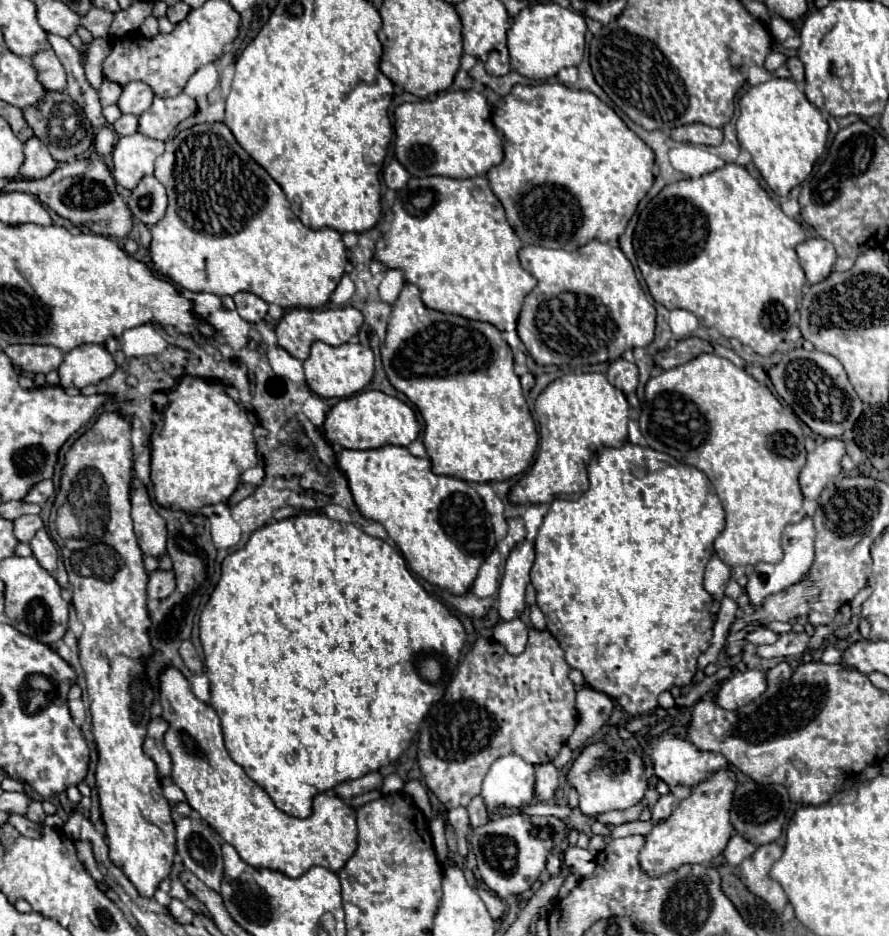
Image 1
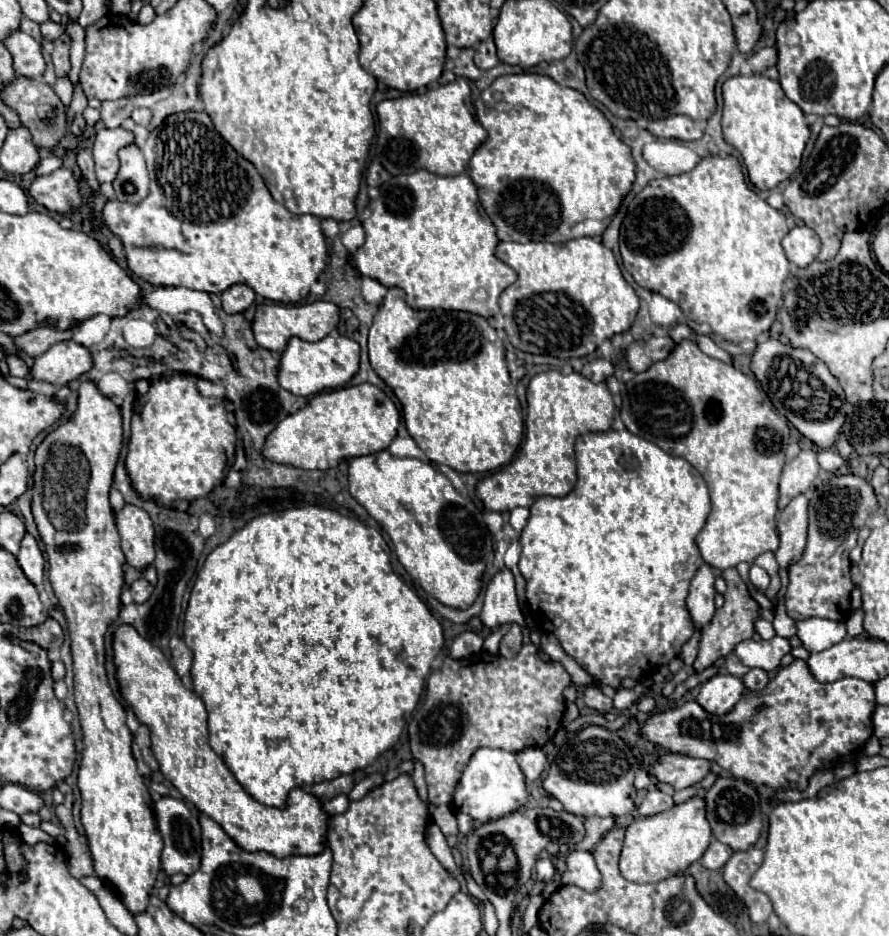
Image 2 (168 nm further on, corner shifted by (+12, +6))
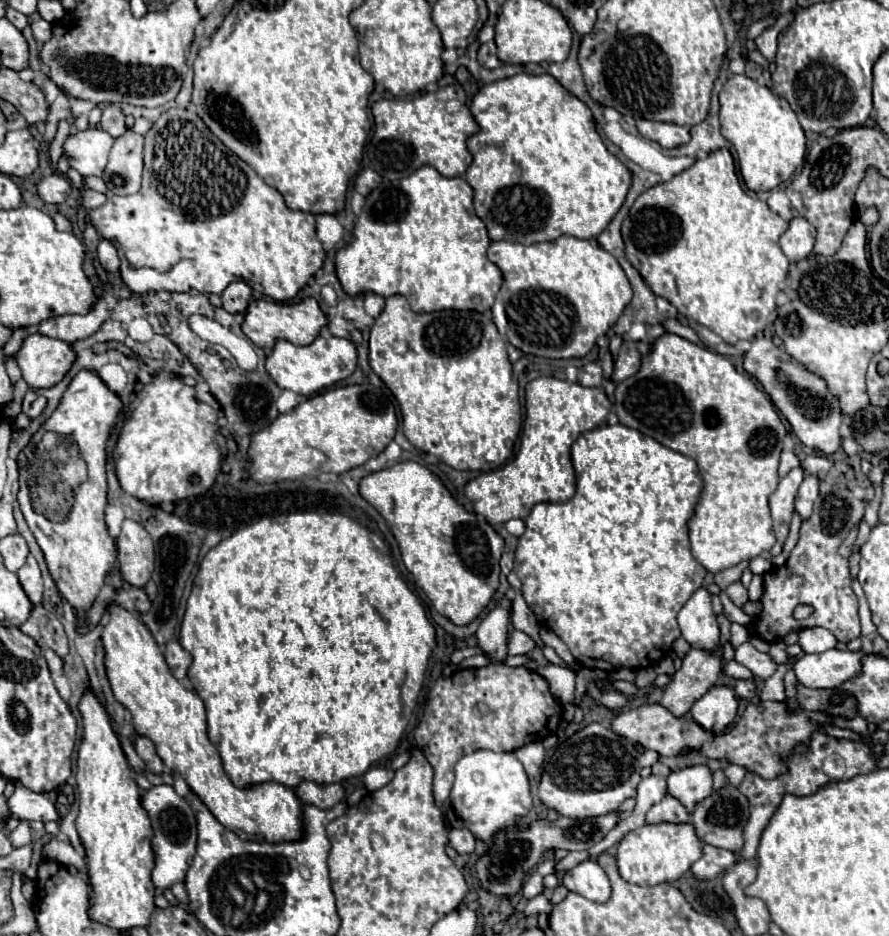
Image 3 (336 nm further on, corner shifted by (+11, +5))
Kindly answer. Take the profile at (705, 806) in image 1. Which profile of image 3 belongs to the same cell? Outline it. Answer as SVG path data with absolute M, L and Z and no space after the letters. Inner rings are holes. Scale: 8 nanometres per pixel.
M658 823L658 825L642 825L630 831L620 843L616 851L616 865L628 883L636 883L642 887L658 885L658 883L672 883L680 879L694 861L702 855L702 843L694 833L690 823L674 825L674 823Z

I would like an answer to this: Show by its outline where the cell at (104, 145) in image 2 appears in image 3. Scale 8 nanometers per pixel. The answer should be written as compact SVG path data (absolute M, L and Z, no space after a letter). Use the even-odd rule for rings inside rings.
M84 129L70 133L64 141L64 157L68 159L68 165L76 169L82 177L96 175L100 177L106 163L108 163L108 151L114 145L114 137L110 137L102 129Z

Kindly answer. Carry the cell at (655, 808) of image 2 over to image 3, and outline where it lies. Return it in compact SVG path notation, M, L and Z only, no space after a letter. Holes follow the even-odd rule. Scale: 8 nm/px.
M666 795L660 803L652 805L648 815L646 815L646 823L654 825L654 823L688 823L690 821L690 813L684 809L684 805L674 799L672 795Z

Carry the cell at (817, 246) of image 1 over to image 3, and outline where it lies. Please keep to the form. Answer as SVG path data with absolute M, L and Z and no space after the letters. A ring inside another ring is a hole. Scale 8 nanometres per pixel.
M794 217L780 237L780 247L790 261L800 261L812 253L814 239L816 229L804 217Z

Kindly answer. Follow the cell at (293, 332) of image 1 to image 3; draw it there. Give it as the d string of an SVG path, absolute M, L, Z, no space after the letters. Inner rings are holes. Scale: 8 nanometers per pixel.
M306 297L298 303L291 302L291 305L290 303L276 303L272 299L254 299L248 303L248 309L244 313L242 331L254 345L262 349L272 349L278 339L286 339L294 345L310 345L326 323L328 323L326 315L322 313L318 301L312 297Z

